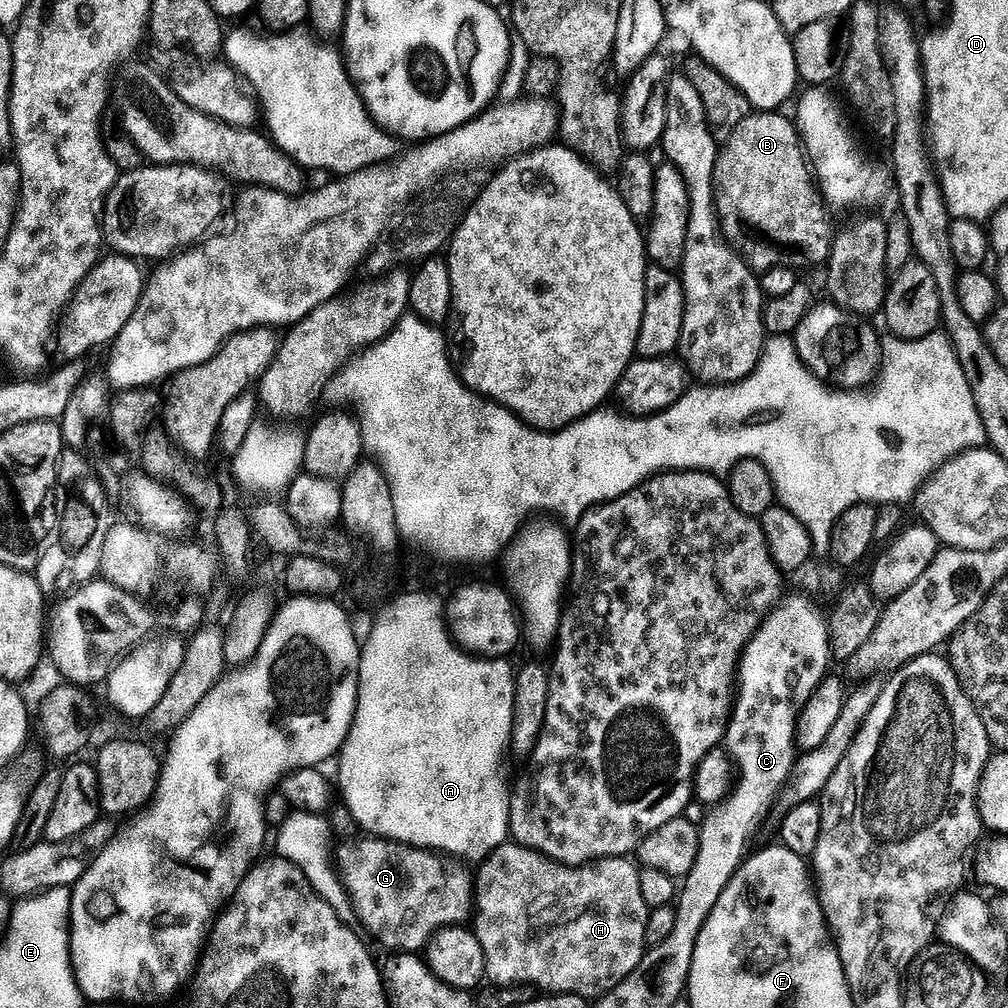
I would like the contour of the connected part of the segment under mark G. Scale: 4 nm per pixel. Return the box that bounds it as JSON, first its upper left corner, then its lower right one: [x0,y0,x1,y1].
[334,834,474,953]

